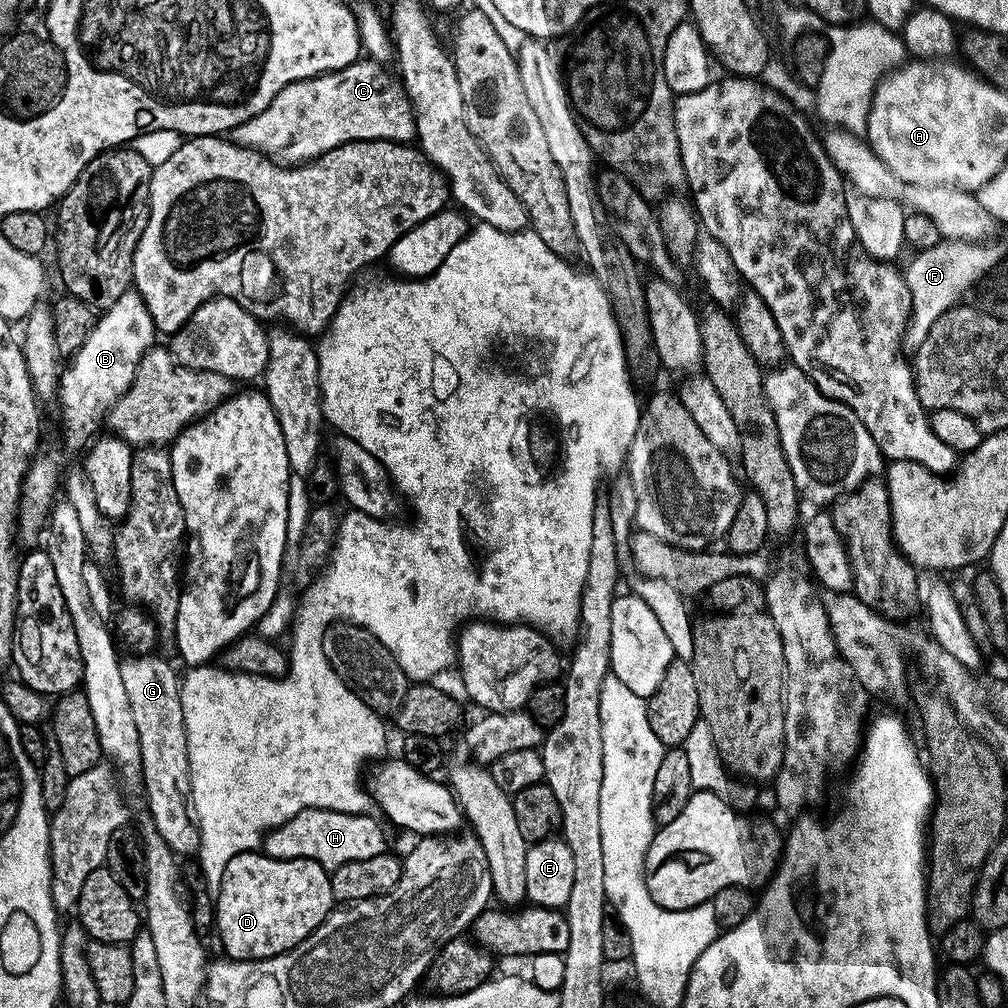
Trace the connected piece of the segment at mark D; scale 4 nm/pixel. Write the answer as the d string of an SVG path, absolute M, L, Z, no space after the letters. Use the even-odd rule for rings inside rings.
M253 850L251 852L243 852L234 858L230 858L230 862L226 866L226 870L222 874L222 882L220 883L220 891L215 893L215 931L220 931L220 944L224 947L223 955L234 960L265 960L271 956L277 956L283 952L289 952L298 942L305 940L310 933L317 928L333 911L334 901L332 898L332 877L330 872L323 868L318 862L312 860L275 860L272 856L267 856L263 851Z

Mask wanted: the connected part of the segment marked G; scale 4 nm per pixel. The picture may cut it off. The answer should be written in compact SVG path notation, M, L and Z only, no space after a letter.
M132 654L121 659L122 682L130 697L134 726L138 726L142 789L148 799L150 822L177 857L200 851L200 828L192 812L186 726L182 718L181 677L157 654Z

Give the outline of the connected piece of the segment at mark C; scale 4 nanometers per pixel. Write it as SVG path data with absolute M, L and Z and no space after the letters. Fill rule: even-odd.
M361 58L337 72L296 80L283 88L262 114L254 114L254 118L233 128L230 139L233 144L253 148L261 156L285 166L315 160L323 152L352 140L411 141L416 135L412 101L383 70L379 63Z

